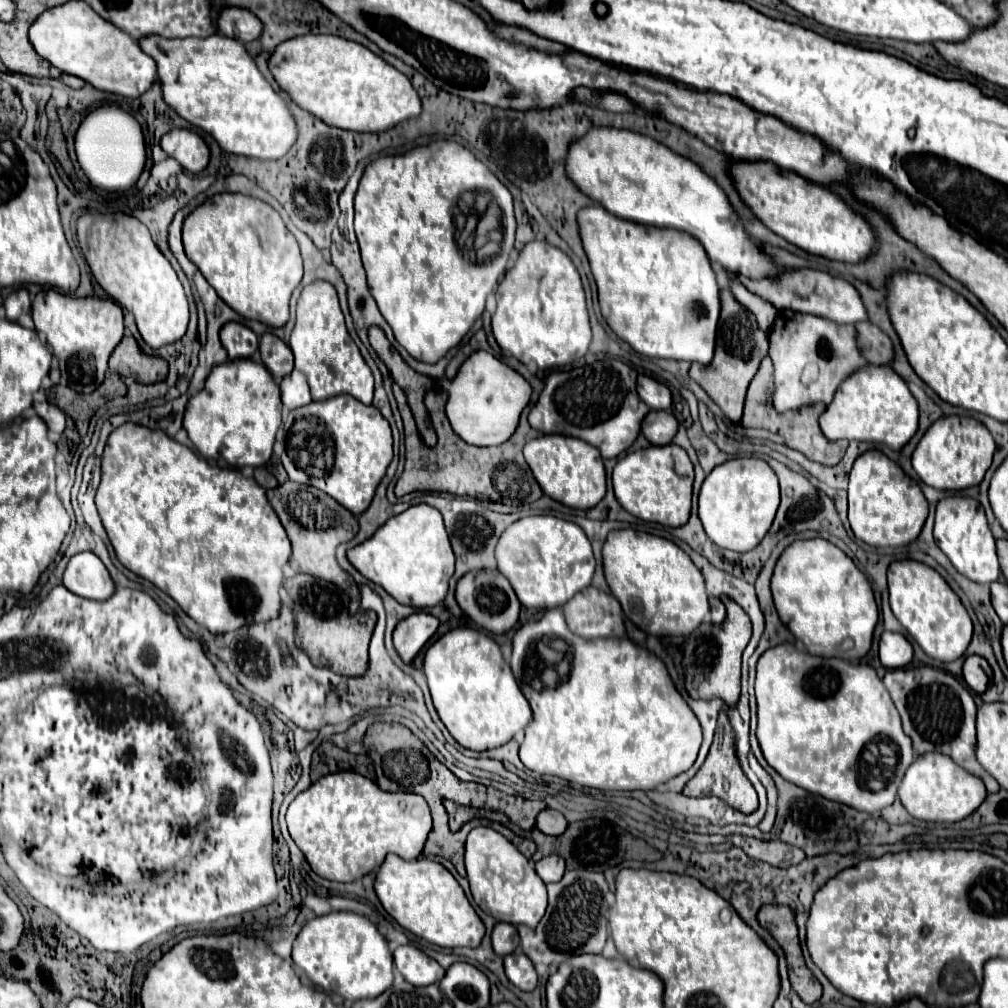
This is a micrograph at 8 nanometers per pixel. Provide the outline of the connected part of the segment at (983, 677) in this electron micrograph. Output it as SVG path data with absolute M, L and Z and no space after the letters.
M967 656L965 664L963 664L963 678L969 684L969 688L973 688L977 694L983 694L989 686L989 676L985 674L985 670L981 668L979 662L985 662L985 658Z

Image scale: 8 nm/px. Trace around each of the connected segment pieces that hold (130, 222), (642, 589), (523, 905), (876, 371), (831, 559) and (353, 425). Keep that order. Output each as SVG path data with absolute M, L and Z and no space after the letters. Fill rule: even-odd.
M83 214L77 220L77 240L99 286L119 306L133 312L145 344L161 348L183 338L189 302L173 266L155 246L145 224L127 214Z
M631 528L613 530L603 546L603 566L607 584L625 616L645 634L689 636L709 616L709 596L703 574L671 540Z
M477 826L469 832L465 844L465 868L477 906L497 922L513 926L525 924L535 928L547 908L546 884L535 874L531 862L499 832L487 826Z
M867 366L851 374L835 392L833 402L821 414L819 424L827 440L859 440L885 444L891 450L901 450L917 432L917 402L911 396L903 378L891 366Z
M823 538L795 540L789 548L785 548L781 558L777 560L771 578L771 592L781 622L791 630L791 634L797 640L805 644L809 654L823 656L823 658L839 656L849 660L849 658L863 658L869 652L873 630L879 620L871 584L867 582L865 574L853 564L853 560L831 542Z
M339 394L291 412L285 424L285 448L279 458L289 480L299 484L307 484L309 480L311 486L323 490L359 516L371 504L375 488L393 458L391 428L375 406L365 406L347 394ZM339 468L343 468L343 476L339 476Z

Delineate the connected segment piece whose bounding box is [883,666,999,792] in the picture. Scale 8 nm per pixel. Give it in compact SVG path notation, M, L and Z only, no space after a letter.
M931 666L899 668L889 670L883 678L883 684L899 710L903 730L913 740L915 754L921 756L925 752L941 752L961 768L979 776L985 782L987 792L999 790L997 780L991 778L975 760L975 700L953 674Z

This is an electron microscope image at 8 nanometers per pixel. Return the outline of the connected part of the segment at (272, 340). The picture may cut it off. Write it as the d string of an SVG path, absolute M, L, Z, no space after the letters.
M269 332L263 334L259 342L259 352L263 364L267 366L267 370L273 374L277 382L293 370L293 352L281 338Z

